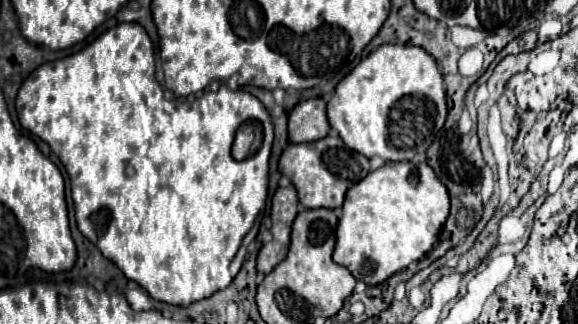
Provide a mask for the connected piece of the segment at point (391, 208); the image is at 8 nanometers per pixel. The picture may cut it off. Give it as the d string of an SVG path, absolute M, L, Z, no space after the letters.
M385 163L347 191L345 203L341 207L341 219L337 225L333 261L347 267L357 281L363 281L367 285L379 285L391 275L407 269L411 263L419 261L433 249L449 217L449 207L451 201L447 195L447 187L439 183L439 177L427 163Z

